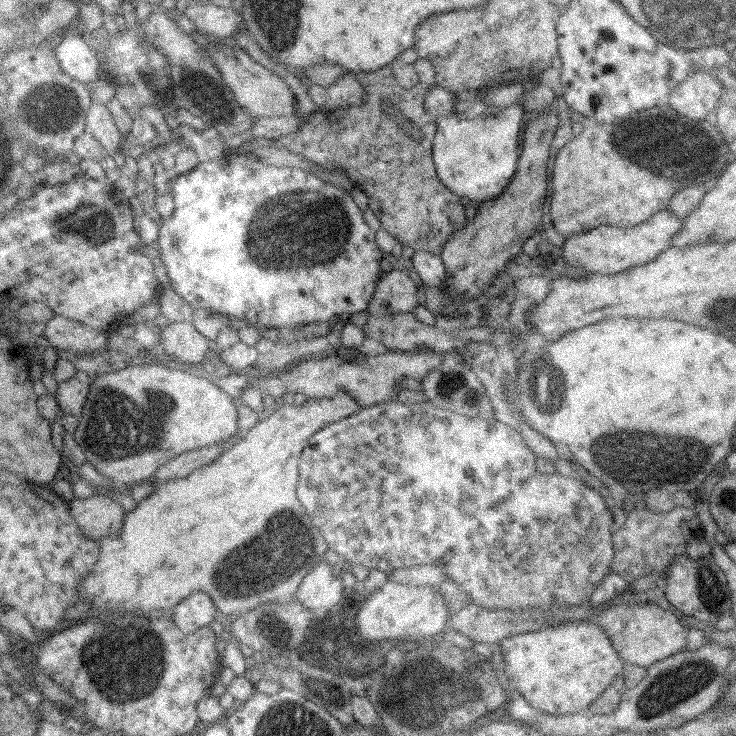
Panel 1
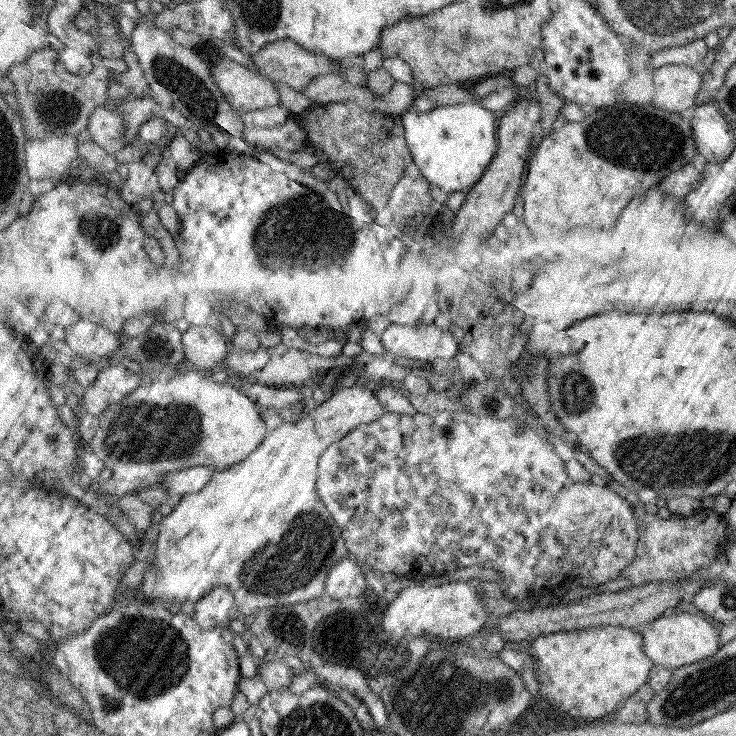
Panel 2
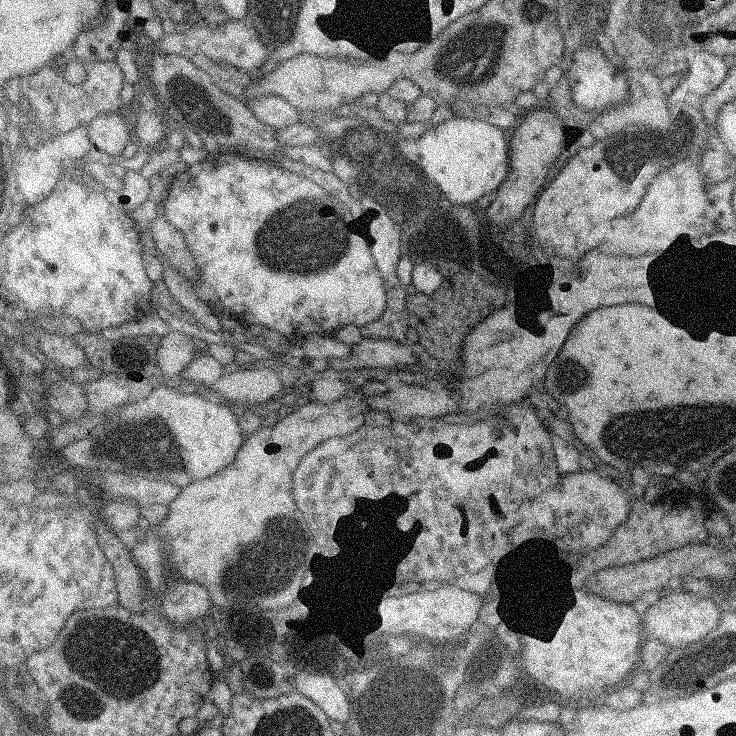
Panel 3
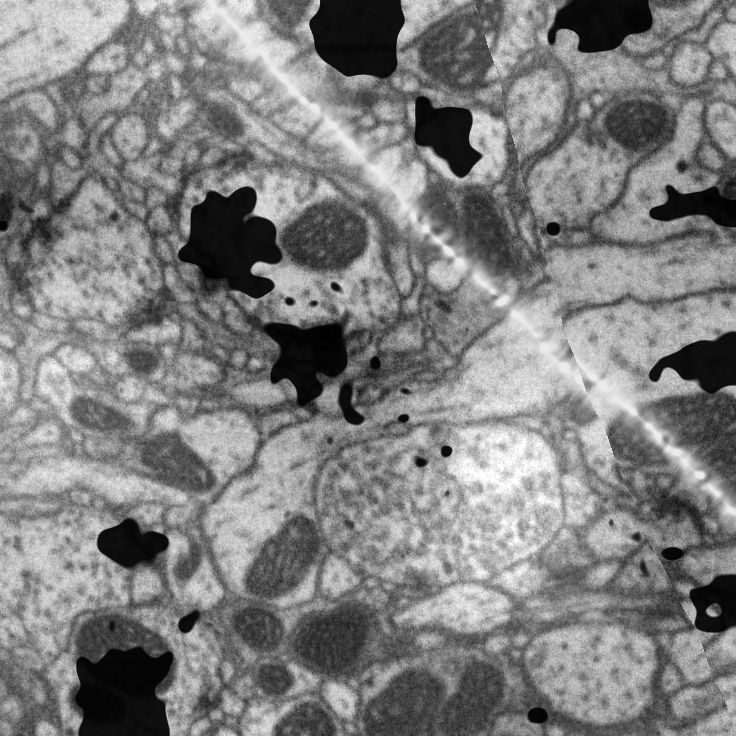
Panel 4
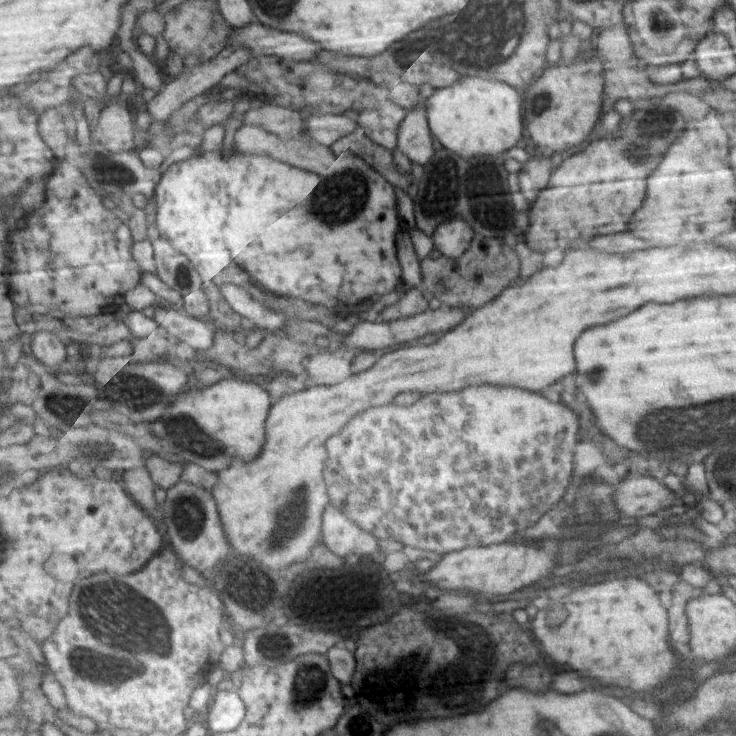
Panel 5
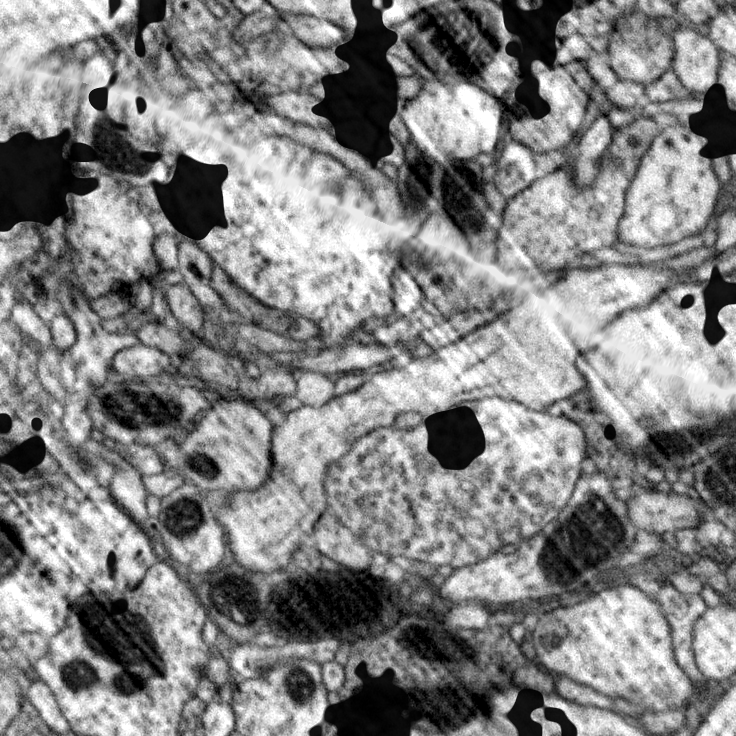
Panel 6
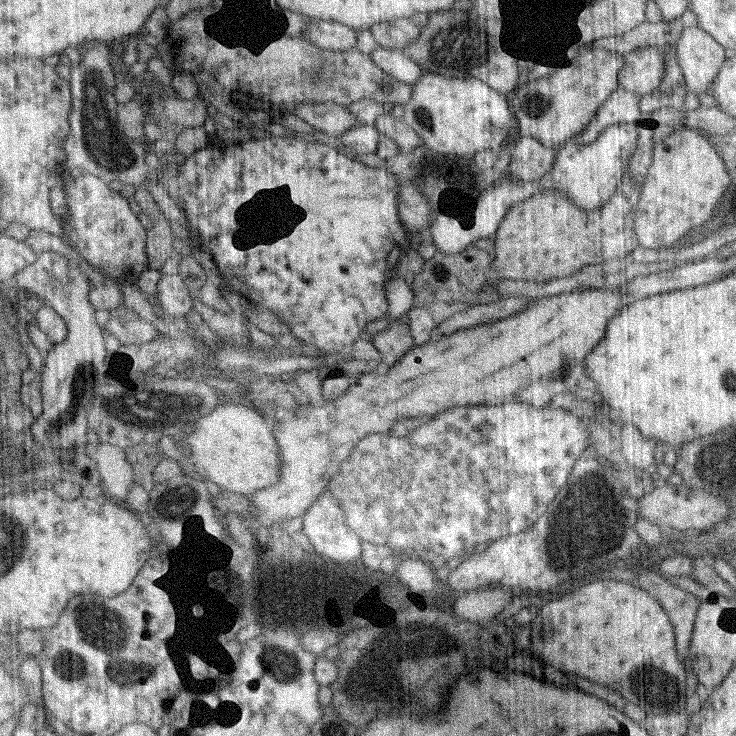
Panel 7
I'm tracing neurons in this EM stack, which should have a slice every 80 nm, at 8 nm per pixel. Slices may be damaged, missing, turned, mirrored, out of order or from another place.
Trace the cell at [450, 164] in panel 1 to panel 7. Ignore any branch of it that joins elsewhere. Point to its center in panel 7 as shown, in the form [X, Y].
[457, 117]

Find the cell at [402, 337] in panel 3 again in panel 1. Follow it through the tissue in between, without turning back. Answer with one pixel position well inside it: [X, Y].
[398, 295]

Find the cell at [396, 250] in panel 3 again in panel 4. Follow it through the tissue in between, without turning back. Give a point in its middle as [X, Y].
[399, 259]

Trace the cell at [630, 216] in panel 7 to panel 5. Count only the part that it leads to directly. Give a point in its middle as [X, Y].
[592, 195]

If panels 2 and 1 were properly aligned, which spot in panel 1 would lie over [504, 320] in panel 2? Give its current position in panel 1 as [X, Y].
[483, 315]

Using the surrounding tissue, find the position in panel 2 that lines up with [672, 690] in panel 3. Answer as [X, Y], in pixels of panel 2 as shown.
[688, 709]

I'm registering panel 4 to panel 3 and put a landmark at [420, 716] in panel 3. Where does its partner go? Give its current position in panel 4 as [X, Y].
[435, 721]

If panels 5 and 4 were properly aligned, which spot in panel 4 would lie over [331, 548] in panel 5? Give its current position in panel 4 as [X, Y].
[328, 581]

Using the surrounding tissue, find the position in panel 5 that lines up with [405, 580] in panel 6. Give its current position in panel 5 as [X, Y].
[410, 563]

